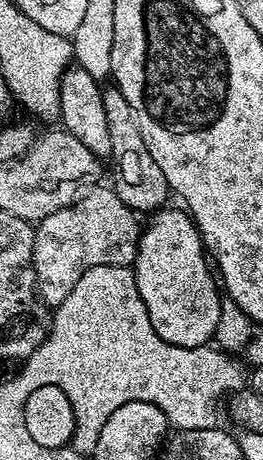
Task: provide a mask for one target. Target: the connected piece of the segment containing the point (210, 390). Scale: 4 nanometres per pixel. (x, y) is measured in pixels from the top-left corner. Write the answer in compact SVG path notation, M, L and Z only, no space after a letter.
M94 267L89 269L81 277L81 281L77 281L77 285L73 285L73 293L69 293L69 297L65 297L65 301L60 307L54 308L53 314L49 319L49 330L45 341L41 341L41 345L37 345L37 349L29 358L18 368L22 375L25 375L27 383L39 383L42 386L57 386L64 382L63 379L71 379L71 387L69 391L72 396L77 395L103 395L104 408L110 409L120 407L129 401L145 401L157 405L167 415L168 424L175 431L188 431L189 429L205 429L206 427L216 426L217 420L211 416L211 407L215 407L219 402L226 400L228 397L242 392L245 387L245 370L238 363L234 354L219 350L214 345L206 347L178 347L177 345L169 345L165 341L161 341L161 337L157 337L157 333L153 329L153 325L149 325L149 313L145 313L145 303L141 299L141 294L137 291L137 281L134 279L134 273L131 267Z

